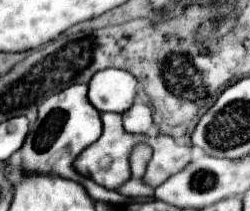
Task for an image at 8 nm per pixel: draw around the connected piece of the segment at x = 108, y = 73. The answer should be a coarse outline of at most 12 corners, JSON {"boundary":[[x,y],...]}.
{"boundary":[[120,68],[92,76],[88,100],[100,112],[126,112],[136,78]]}

